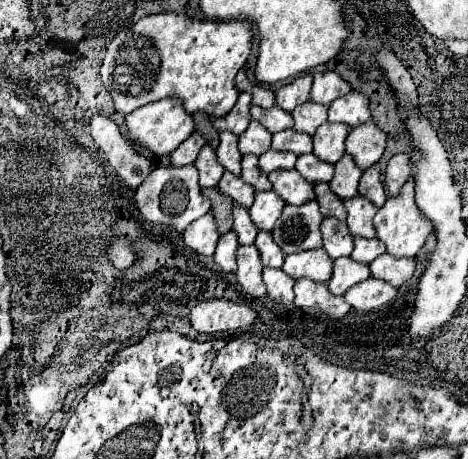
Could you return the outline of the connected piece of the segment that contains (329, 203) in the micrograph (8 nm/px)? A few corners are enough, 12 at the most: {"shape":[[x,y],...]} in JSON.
{"shape":[[314,184],[322,216],[346,218],[328,184]]}

